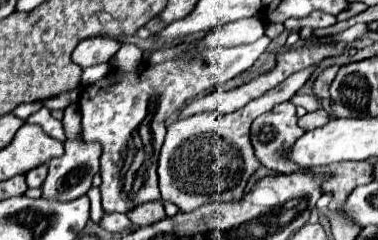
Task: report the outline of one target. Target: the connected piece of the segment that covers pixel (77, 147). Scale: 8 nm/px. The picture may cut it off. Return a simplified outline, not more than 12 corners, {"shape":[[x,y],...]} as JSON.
{"shape":[[66,139],[48,163],[48,199],[70,201],[92,187],[102,145]]}

